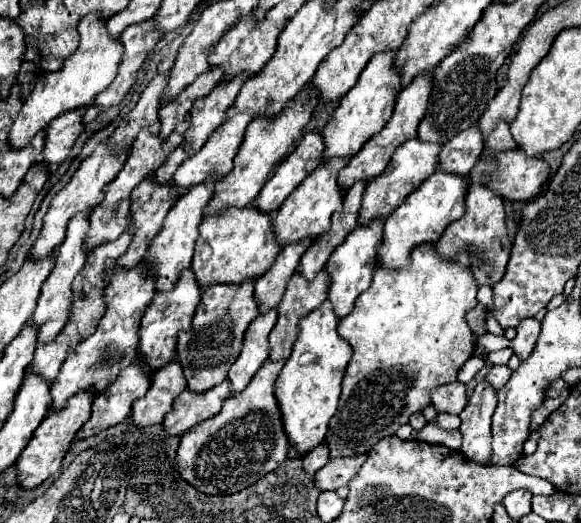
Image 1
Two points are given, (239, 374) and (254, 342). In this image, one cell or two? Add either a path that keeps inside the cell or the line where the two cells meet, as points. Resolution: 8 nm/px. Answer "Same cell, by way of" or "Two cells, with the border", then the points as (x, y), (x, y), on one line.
Same cell, by way of (246, 356)

